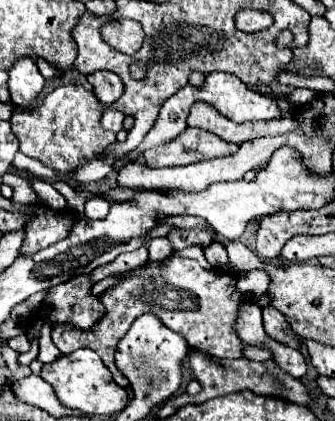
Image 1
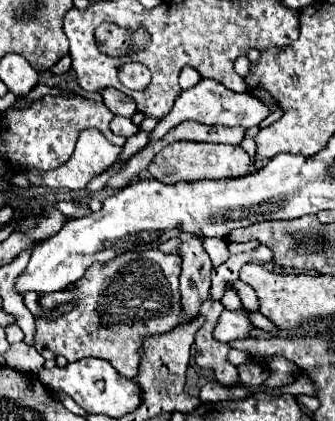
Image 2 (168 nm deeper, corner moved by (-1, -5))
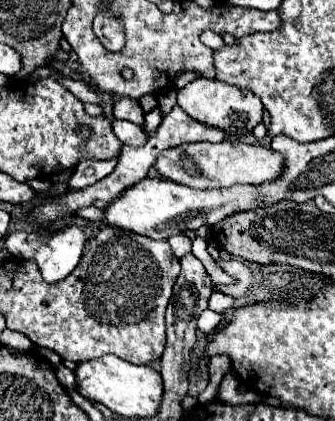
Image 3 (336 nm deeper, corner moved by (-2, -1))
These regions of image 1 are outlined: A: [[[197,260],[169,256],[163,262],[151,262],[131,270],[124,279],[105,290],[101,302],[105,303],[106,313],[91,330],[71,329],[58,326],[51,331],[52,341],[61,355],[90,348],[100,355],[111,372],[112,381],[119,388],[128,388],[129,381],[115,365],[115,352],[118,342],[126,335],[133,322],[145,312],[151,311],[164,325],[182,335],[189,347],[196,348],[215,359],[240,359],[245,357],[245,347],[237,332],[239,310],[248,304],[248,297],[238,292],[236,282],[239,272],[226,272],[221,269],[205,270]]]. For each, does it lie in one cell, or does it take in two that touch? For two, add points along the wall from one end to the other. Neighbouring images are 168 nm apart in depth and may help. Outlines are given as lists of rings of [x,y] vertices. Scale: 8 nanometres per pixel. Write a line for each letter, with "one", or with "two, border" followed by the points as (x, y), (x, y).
A: one

